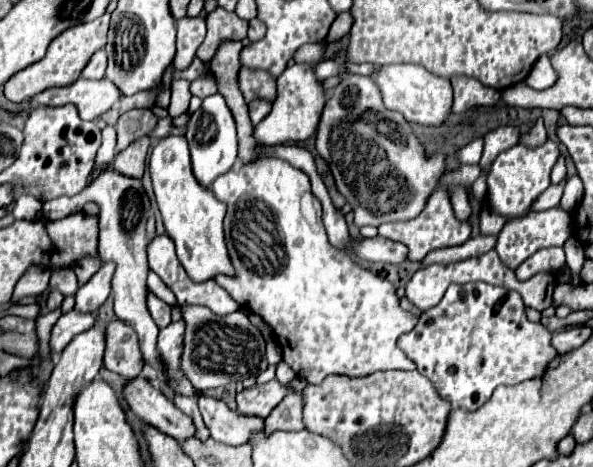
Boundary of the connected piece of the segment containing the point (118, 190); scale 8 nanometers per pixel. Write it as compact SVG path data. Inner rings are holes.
M106 166L94 182L90 182L80 194L76 196L60 196L58 200L44 202L42 214L48 220L64 218L72 212L80 212L86 202L96 202L100 208L100 244L98 252L102 262L114 262L116 272L112 278L112 290L114 290L114 312L120 320L130 322L132 328L138 334L140 348L144 360L158 372L162 380L166 380L166 370L162 368L162 360L158 360L158 326L154 324L152 316L146 310L146 220L150 214L150 200L142 186L142 180L134 180L132 176L122 176L120 172L114 172L112 166Z

